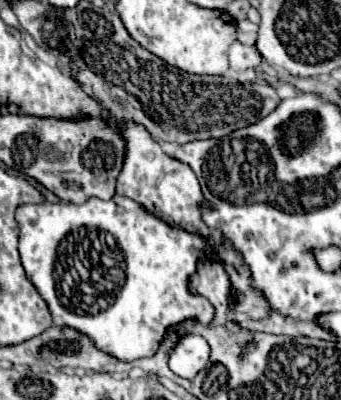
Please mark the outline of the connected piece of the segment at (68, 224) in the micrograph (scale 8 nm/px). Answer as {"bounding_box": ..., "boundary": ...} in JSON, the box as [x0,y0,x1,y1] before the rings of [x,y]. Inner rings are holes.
{"bounding_box":[16,196,214,362],"boundary":[[[114,196],[108,202],[90,198],[84,204],[24,204],[16,210],[16,222],[20,226],[18,250],[22,266],[46,300],[54,324],[88,334],[100,350],[122,362],[154,356],[166,328],[172,324],[196,319],[208,326],[214,320],[212,304],[204,296],[195,296],[188,290],[188,278],[196,272],[198,260],[210,254],[208,240],[160,222],[128,198]],[[108,232],[116,244],[114,252],[108,252]]]}

